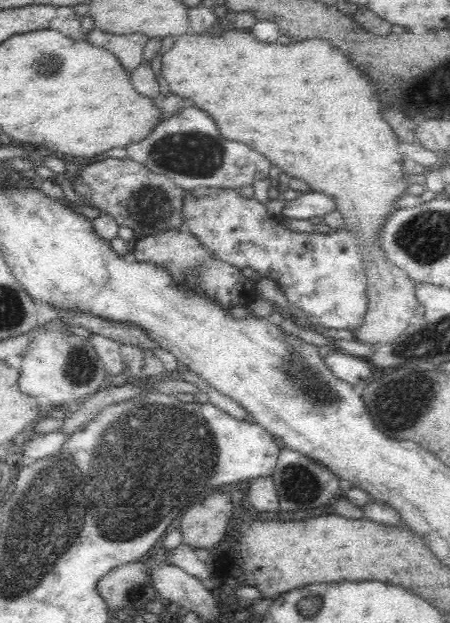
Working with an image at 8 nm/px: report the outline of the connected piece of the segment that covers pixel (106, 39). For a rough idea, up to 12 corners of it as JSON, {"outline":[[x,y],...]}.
{"outline":[[98,27],[84,36],[114,54],[131,74],[142,61],[146,35],[113,35]]}

